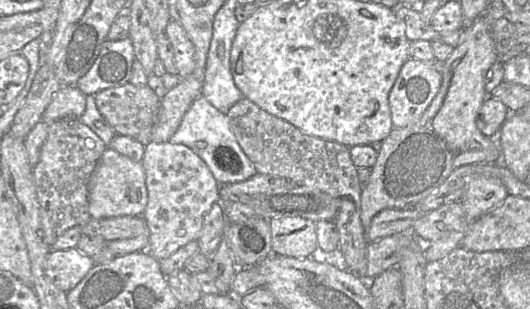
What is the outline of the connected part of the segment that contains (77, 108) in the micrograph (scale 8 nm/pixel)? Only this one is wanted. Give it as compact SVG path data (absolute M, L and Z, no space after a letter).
M64 85L53 96L41 121L51 123L58 119L79 118L85 108L86 95L75 85Z

